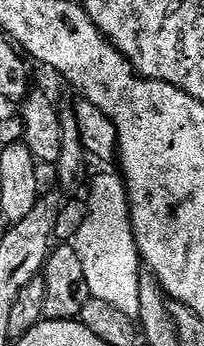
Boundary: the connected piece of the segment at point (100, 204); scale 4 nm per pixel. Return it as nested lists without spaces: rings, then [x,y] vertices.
[[[118,173],[97,175],[89,186],[85,205],[84,222],[73,239],[73,245],[81,256],[91,296],[108,302],[129,318],[138,319],[141,259],[132,234],[131,205],[126,182]]]

